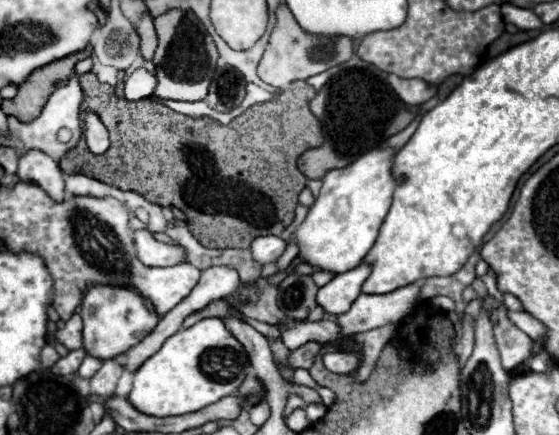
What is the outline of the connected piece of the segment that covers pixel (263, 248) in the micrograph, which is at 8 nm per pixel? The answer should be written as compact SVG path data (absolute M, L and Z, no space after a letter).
M274 235L256 237L256 239L250 243L252 259L254 259L256 263L260 263L260 265L272 263L274 259L278 259L284 249L286 249L286 241L284 241L282 237L274 237Z

